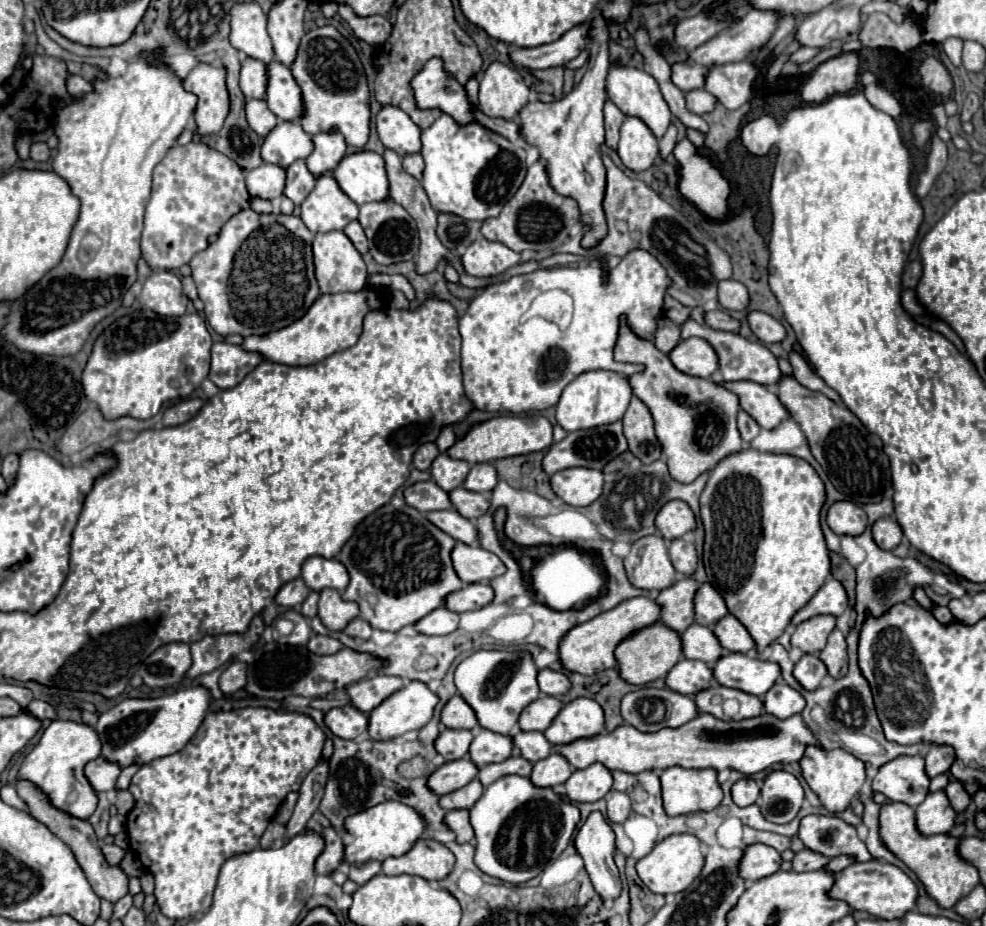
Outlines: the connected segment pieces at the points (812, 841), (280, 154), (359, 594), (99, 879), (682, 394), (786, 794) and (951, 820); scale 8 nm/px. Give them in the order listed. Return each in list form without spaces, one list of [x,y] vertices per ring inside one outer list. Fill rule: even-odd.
[[[805,816],[799,824],[797,836],[805,848],[827,858],[845,854],[861,862],[871,860],[871,854],[867,852],[863,840],[857,836],[855,826],[843,822],[837,816]]]
[[[279,122],[265,138],[261,148],[263,162],[287,168],[299,158],[307,158],[313,152],[311,138],[303,132],[299,122]]]
[[[391,504],[381,506],[373,514],[369,514],[353,532],[353,536],[345,542],[341,548],[337,560],[347,568],[351,580],[349,586],[343,590],[343,600],[353,600],[361,608],[361,618],[367,620],[373,628],[379,630],[399,630],[403,626],[415,624],[419,618],[429,614],[431,610],[439,608],[443,604],[445,594],[463,588],[463,582],[453,570],[451,564],[451,548],[455,546],[455,540],[447,536],[443,530],[439,530],[435,524],[431,524],[431,538],[429,538],[429,520],[423,512],[403,506],[393,508]],[[367,594],[377,596],[377,606],[369,606]]]
[[[17,780],[15,782],[15,790],[17,794],[27,802],[29,806],[29,814],[33,818],[37,818],[39,822],[43,822],[57,838],[61,838],[75,854],[79,866],[83,868],[91,888],[95,890],[95,894],[99,898],[105,898],[109,902],[117,902],[121,896],[127,894],[127,882],[129,878],[125,876],[125,872],[119,866],[111,866],[107,864],[99,840],[93,832],[93,826],[89,824],[89,820],[75,820],[75,816],[67,816],[67,812],[59,812],[59,808],[51,808],[51,804],[47,804],[47,796],[43,796],[43,792],[39,792],[39,788],[35,788],[35,784],[27,784],[27,780]]]
[[[619,316],[619,338],[615,344],[615,360],[617,362],[627,362],[627,364],[643,364],[645,370],[643,372],[635,372],[631,376],[627,376],[633,394],[651,410],[653,420],[655,420],[655,434],[657,440],[661,442],[661,450],[667,456],[667,466],[671,472],[673,480],[679,480],[681,484],[691,484],[697,476],[701,476],[703,472],[715,468],[715,464],[719,464],[719,460],[731,456],[731,452],[741,452],[741,436],[737,430],[737,410],[739,410],[739,398],[725,390],[723,386],[719,386],[713,380],[705,380],[705,378],[695,378],[695,376],[687,376],[683,372],[679,372],[667,354],[663,354],[661,350],[655,348],[655,344],[651,340],[643,340],[641,336],[635,336],[635,332],[631,330],[631,326],[627,324],[627,316]]]
[[[773,770],[763,780],[759,808],[765,820],[787,824],[797,816],[803,798],[803,788],[793,774],[785,770]]]
[[[945,792],[929,794],[915,810],[917,816],[917,830],[923,836],[945,834],[955,824],[955,810],[949,806]]]

